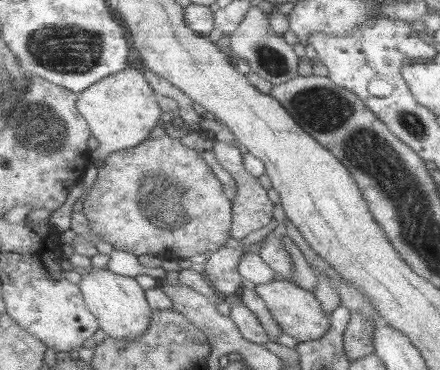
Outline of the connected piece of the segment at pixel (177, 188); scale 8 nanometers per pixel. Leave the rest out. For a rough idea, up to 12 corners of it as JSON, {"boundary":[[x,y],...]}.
{"boundary":[[182,139],[111,154],[83,204],[114,249],[209,256],[233,201]]}

